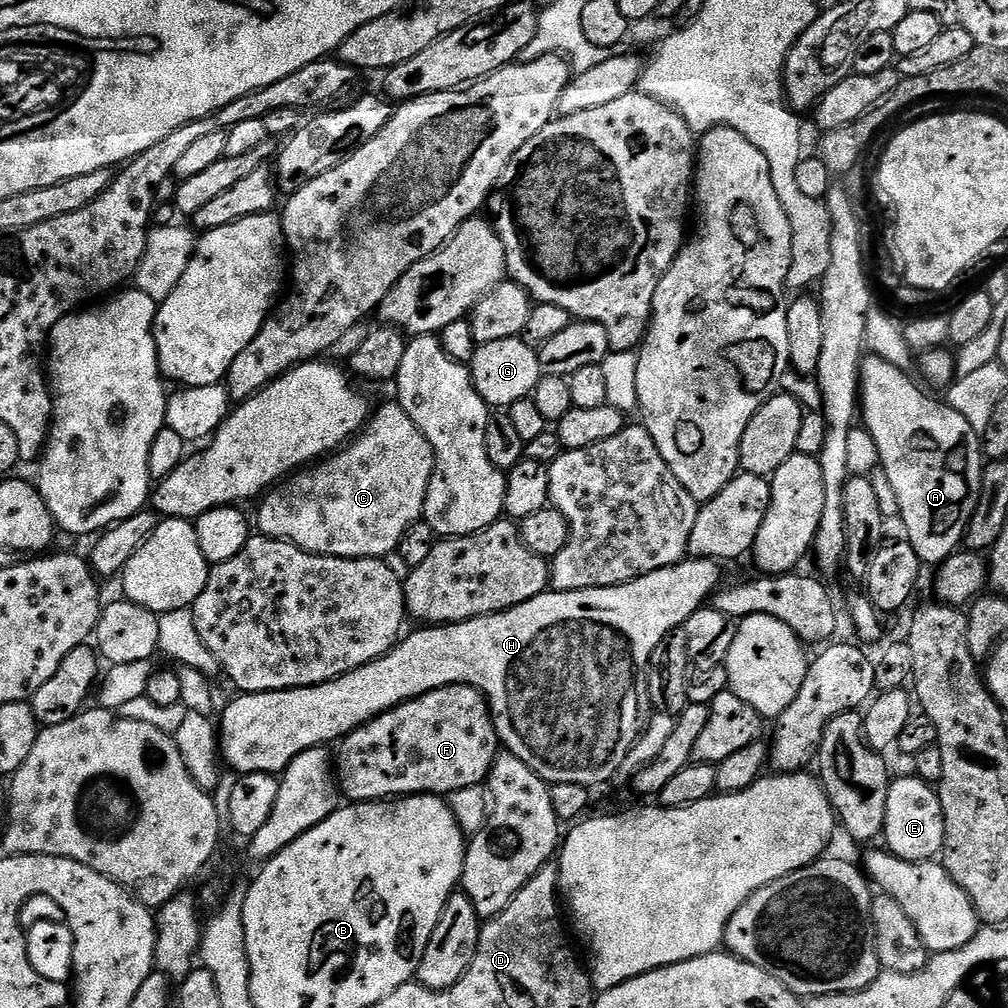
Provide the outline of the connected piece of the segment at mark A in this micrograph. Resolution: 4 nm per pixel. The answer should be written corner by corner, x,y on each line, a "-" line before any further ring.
871,354
865,355
860,362
860,408
862,409
862,422
868,426
868,432
872,435
870,440
871,447
878,450
880,455
880,467
884,468
890,483
894,486
894,493
897,494
898,506
900,514
899,523
904,523
903,535
910,542
910,546
914,546
914,554
918,554
918,558
925,564
931,566
939,566
943,560
950,558
965,543
968,535
968,524
972,520
976,508
980,504
982,495
982,487
980,483
986,480
986,457
982,451
982,436
973,430
969,422
955,409
945,402
943,399
935,400
932,396
927,396
923,392
925,389
919,383
915,384
911,380
912,377
907,371
899,369
898,366
891,365
890,362
884,361
878,356

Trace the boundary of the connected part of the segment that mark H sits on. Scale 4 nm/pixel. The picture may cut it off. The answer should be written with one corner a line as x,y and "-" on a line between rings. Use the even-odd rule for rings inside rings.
685,558
674,566
666,566
662,570
654,570
654,574
646,574
642,578
634,578
625,584
610,586
609,588
587,588
577,592
558,592
549,590
540,596
530,598
530,602
522,602
505,612
495,612
489,616
479,616
463,620
457,624
441,624
439,626
420,626
417,632
409,631
385,656
362,666
358,670
348,672
336,680
325,684
316,684
313,688
288,688
284,692
253,692
251,694
237,695
237,700
232,700
224,708
224,717
218,720
219,755
223,763
237,774
246,772
271,772
283,773
289,762
298,754
302,754
311,748
331,745
331,740
339,741
348,736
356,728
383,712
389,712
399,704
405,704
408,700
418,698
435,688
450,686
451,684
469,684
474,686
487,696
488,705
492,711
492,721
496,727
496,733
501,745
511,756
516,756
530,770
537,772
549,785
562,783
576,783
585,786
592,784
607,785
612,775
622,766
622,760
629,754
636,744
650,716
650,701
648,699
648,663
654,654
654,650
670,633
677,631
698,609
705,607
706,601
721,587
721,565
715,560
697,560

